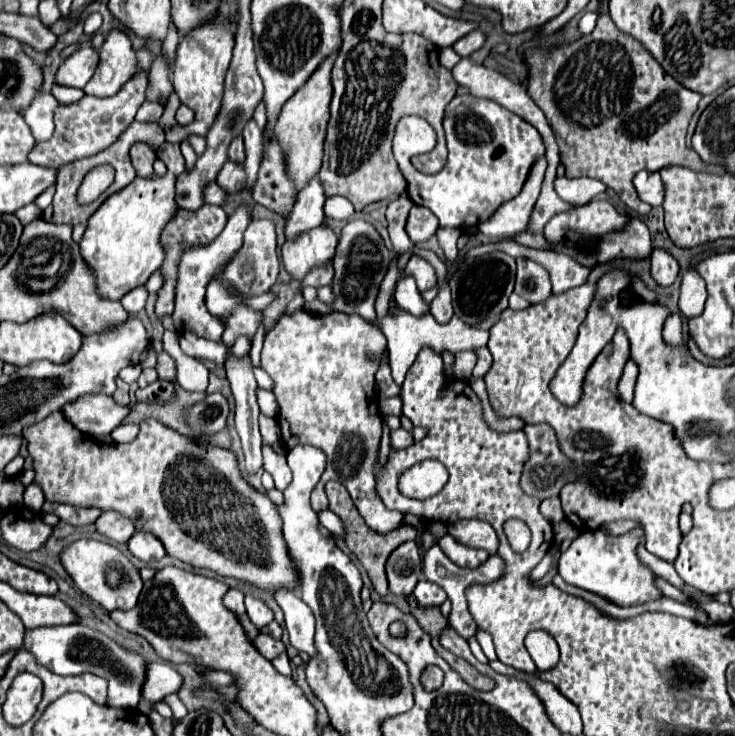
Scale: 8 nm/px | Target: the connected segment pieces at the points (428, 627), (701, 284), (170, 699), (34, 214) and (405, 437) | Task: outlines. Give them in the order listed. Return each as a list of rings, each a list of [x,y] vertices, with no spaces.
[[[408,596],[408,602],[410,602],[410,612],[418,618],[418,622],[420,622],[420,626],[428,632],[428,634],[432,634],[432,638],[438,638],[440,636],[440,632],[448,626],[448,620],[440,614],[440,610],[438,608],[420,608],[418,604],[416,604],[416,600],[414,600],[414,596]]]
[[[688,270],[680,286],[680,300],[678,300],[680,312],[688,318],[700,316],[704,310],[707,296],[704,278],[700,278],[696,270]]]
[[[170,694],[163,699],[163,702],[166,702],[171,709],[174,711],[173,719],[179,720],[183,718],[187,713],[187,708],[179,699],[177,694]]]
[[[28,204],[28,206],[20,208],[20,210],[16,212],[16,216],[20,218],[20,222],[22,222],[22,224],[30,224],[34,218],[38,218],[38,216],[40,216],[40,210],[38,210],[38,206],[36,206],[36,204]]]
[[[404,428],[392,430],[392,448],[396,448],[396,450],[402,450],[402,448],[408,448],[412,442],[414,442],[412,434],[410,434],[410,432],[406,432]]]

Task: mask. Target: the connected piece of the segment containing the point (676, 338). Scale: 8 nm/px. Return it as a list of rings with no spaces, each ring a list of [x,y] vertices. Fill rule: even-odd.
[[[672,314],[666,324],[664,324],[664,340],[668,340],[670,344],[678,346],[682,344],[682,316],[680,314]]]

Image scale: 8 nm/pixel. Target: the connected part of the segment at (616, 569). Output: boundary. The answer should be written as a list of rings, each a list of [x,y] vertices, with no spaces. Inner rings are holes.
[[[602,530],[584,532],[572,540],[568,550],[562,552],[558,574],[564,578],[564,582],[608,598],[618,606],[636,606],[640,602],[658,600],[664,594],[654,584],[656,574],[638,558],[638,546],[642,544],[642,538],[642,530],[632,530],[624,536],[604,534]]]

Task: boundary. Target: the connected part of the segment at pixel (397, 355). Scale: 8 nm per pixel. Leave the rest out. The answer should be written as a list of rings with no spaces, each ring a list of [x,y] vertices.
[[[398,308],[396,314],[388,312],[386,318],[378,320],[386,340],[388,340],[388,350],[390,350],[390,366],[392,366],[392,376],[394,376],[394,382],[398,386],[404,384],[404,376],[406,372],[410,370],[410,366],[414,364],[420,350],[424,346],[430,346],[434,348],[438,354],[442,354],[444,350],[476,350],[480,346],[486,346],[488,342],[488,332],[486,330],[480,330],[480,328],[474,328],[470,324],[464,324],[460,318],[452,316],[452,320],[447,324],[441,325],[436,322],[431,314],[424,316],[412,316],[404,310]]]

